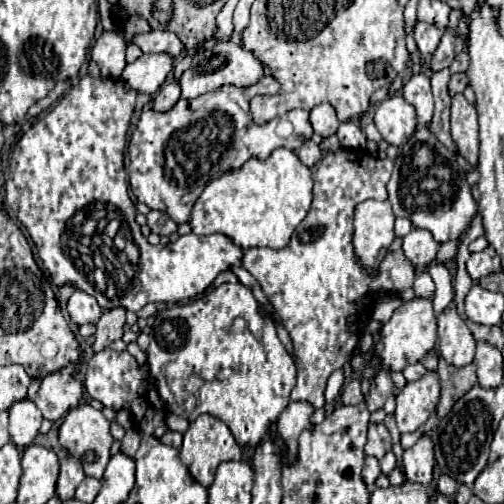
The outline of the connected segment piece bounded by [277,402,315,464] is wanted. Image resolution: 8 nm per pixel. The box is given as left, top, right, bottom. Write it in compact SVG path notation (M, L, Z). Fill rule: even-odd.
M291 402L283 414L279 416L277 422L277 436L281 438L281 442L287 444L287 454L283 454L283 464L289 464L295 450L297 450L297 438L305 428L311 428L309 416L313 414L313 406L307 402Z

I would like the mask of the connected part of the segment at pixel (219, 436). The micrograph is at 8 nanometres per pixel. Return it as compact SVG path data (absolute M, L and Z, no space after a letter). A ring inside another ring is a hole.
M201 414L195 422L189 424L187 432L183 434L183 448L181 448L181 462L189 468L191 476L203 484L205 488L211 486L213 478L215 478L215 470L221 462L227 460L241 460L243 458L243 448L241 444L237 444L237 440L233 438L231 430L215 416L211 414Z

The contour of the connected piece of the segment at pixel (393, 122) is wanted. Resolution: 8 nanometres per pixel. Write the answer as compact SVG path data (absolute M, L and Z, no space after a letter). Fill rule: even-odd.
M395 94L377 106L375 126L385 142L393 146L403 146L403 142L407 142L415 132L417 112L403 96Z

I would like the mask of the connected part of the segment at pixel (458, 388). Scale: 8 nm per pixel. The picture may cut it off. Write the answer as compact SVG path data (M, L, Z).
M439 358L437 374L443 382L443 394L441 394L441 400L437 406L437 418L445 418L449 414L449 410L453 408L453 404L477 384L475 370L477 370L477 366L473 362L463 368L455 368L455 366L447 364L443 358Z

